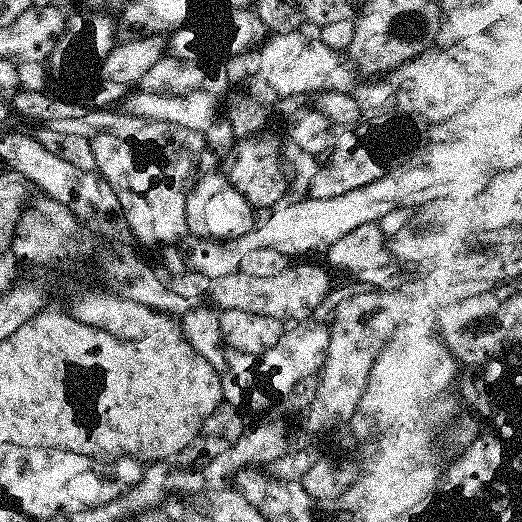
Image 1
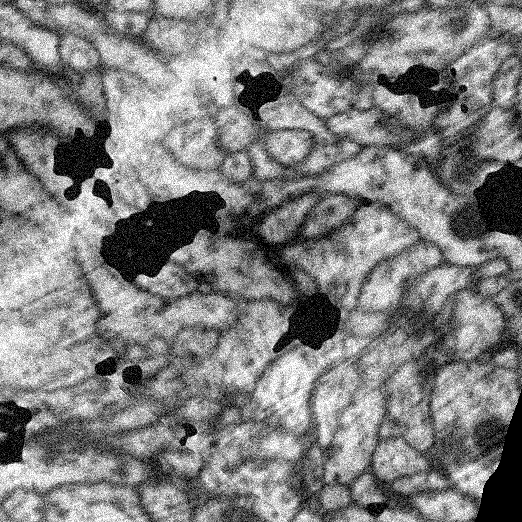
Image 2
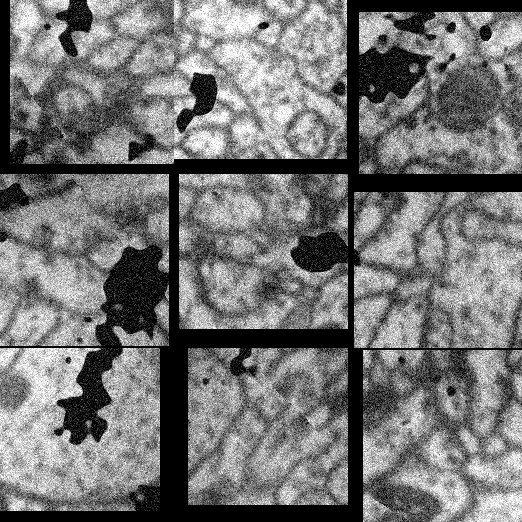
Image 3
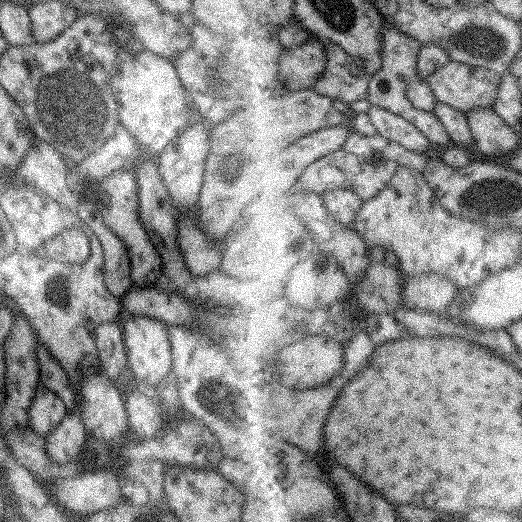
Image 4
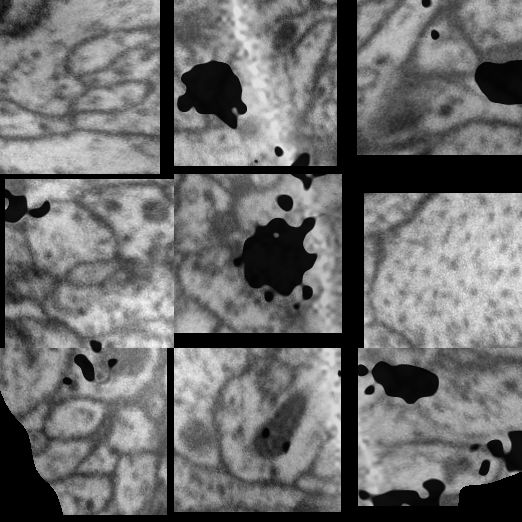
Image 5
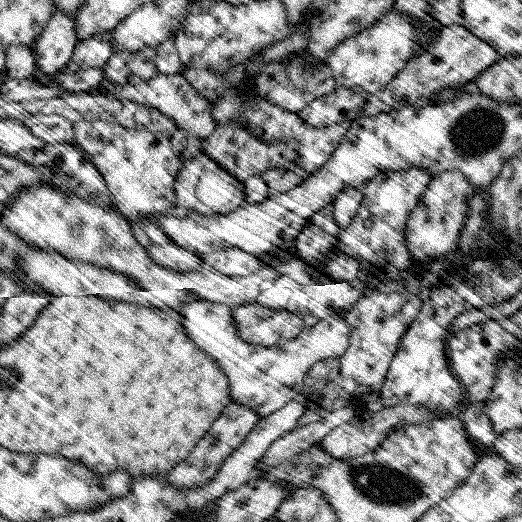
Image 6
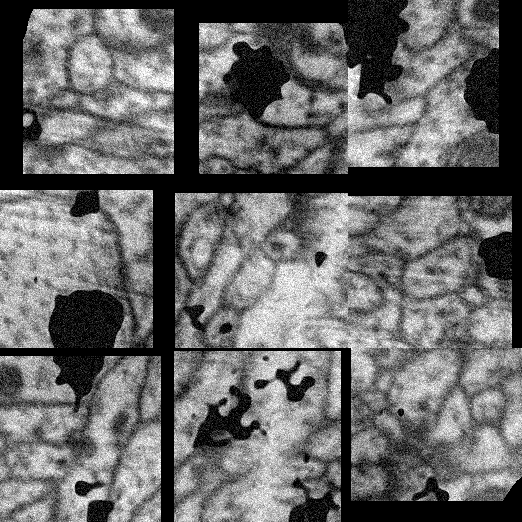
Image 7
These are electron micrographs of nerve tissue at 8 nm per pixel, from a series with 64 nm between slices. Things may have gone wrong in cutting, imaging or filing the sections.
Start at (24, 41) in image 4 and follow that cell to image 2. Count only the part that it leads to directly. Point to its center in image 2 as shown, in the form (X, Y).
(498, 136)

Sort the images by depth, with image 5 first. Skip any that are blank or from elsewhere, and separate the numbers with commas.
5, 1, 6, 2, 7, 3, 4

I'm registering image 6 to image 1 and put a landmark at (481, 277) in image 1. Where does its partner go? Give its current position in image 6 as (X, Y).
(476, 307)

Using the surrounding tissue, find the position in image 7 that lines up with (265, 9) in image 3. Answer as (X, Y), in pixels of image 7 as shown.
(451, 361)

